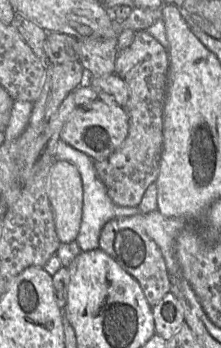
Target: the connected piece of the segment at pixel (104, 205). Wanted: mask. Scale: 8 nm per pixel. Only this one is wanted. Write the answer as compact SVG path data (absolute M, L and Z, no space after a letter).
M58 140L55 147L55 160L67 161L74 164L81 176L83 185L83 208L82 208L82 220L80 230L76 239L81 251L90 251L99 249L99 237L104 225L115 218L127 217L138 214L138 207L121 207L113 203L107 194L107 190L104 184L99 179L95 167L94 160L86 154L74 149L70 145Z

